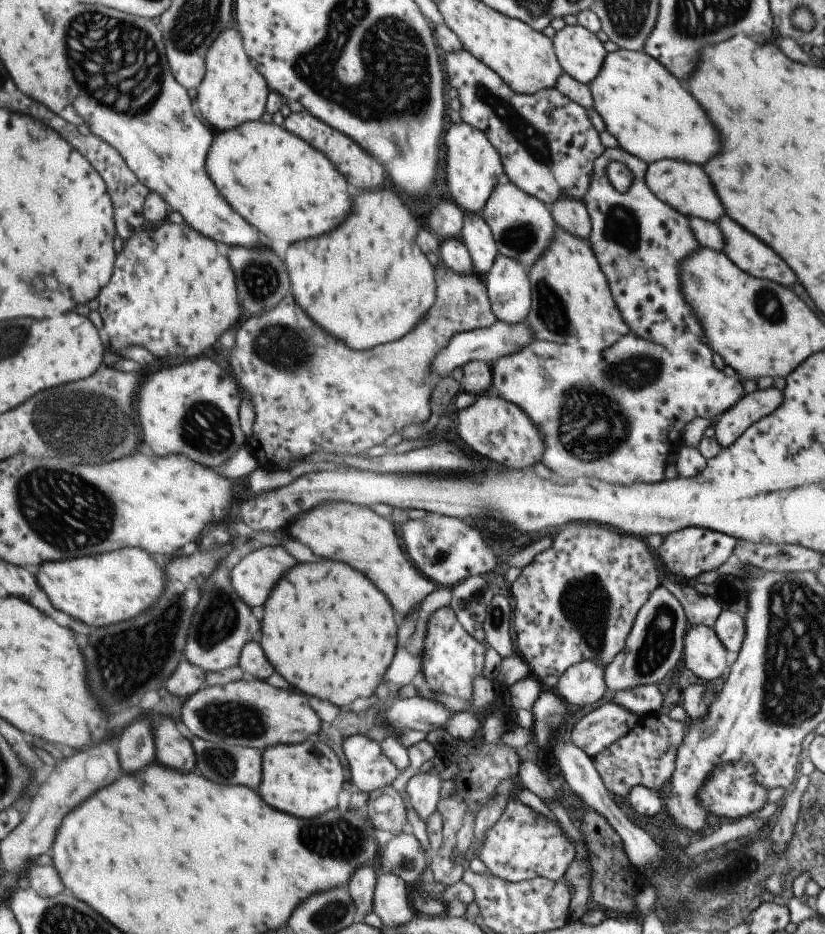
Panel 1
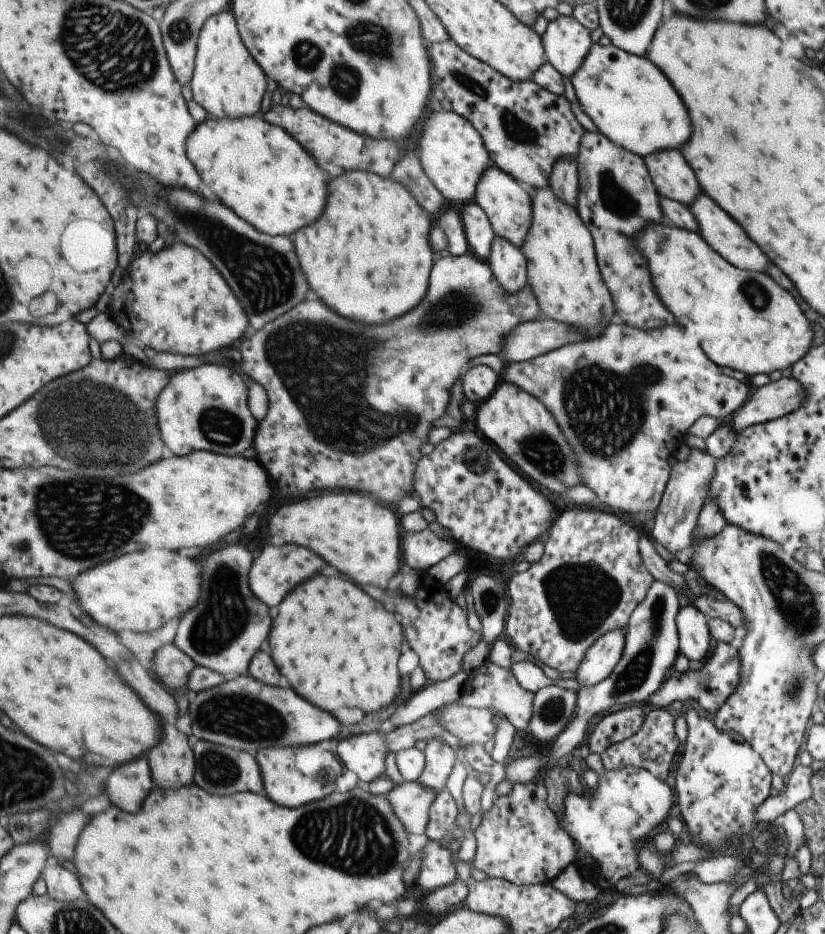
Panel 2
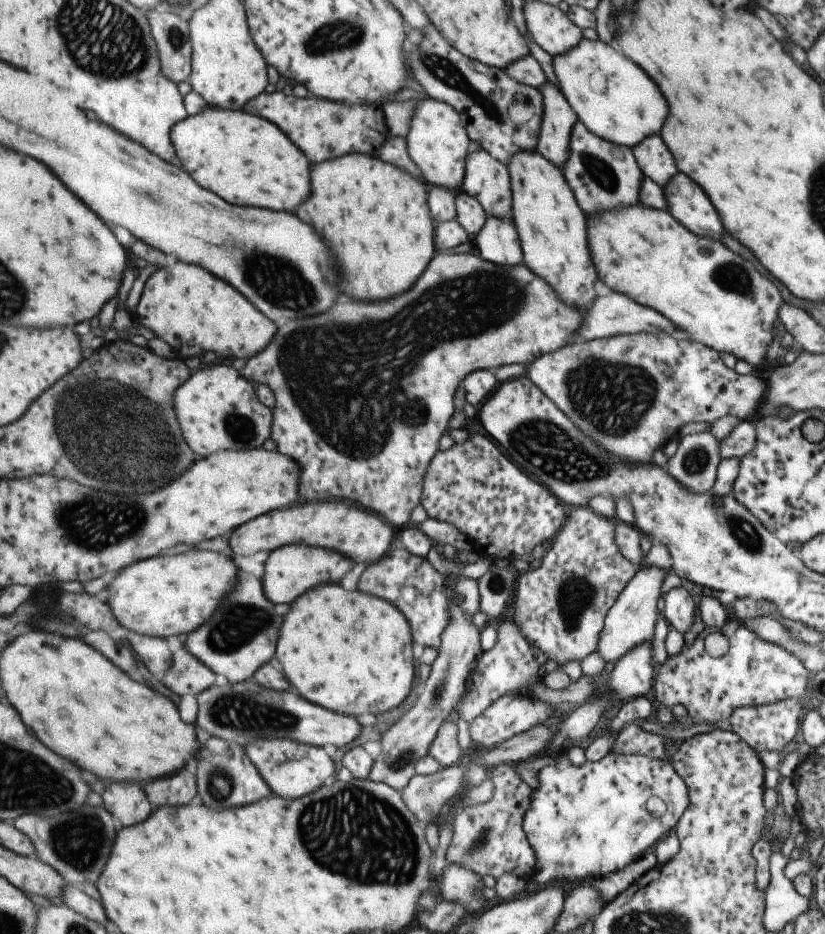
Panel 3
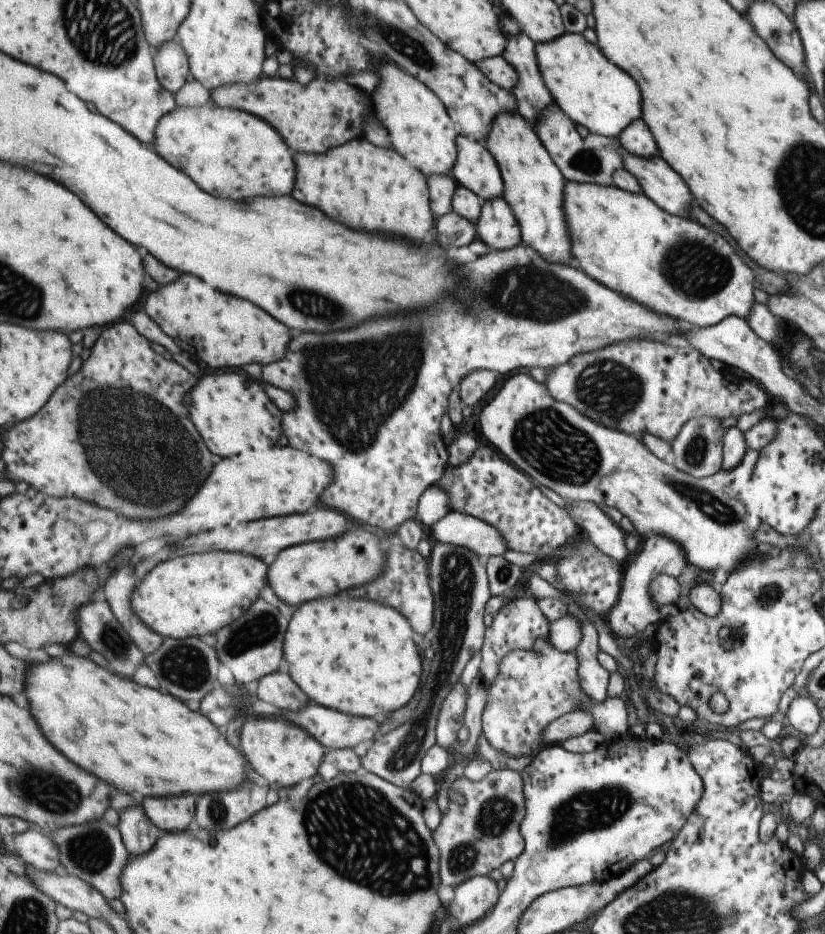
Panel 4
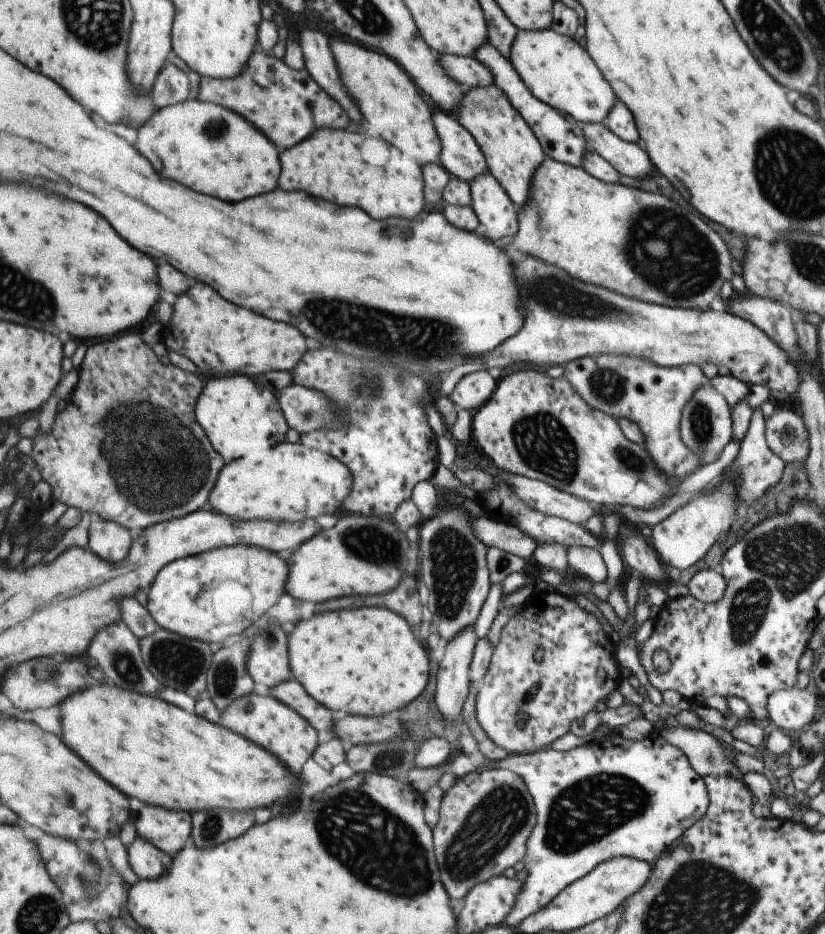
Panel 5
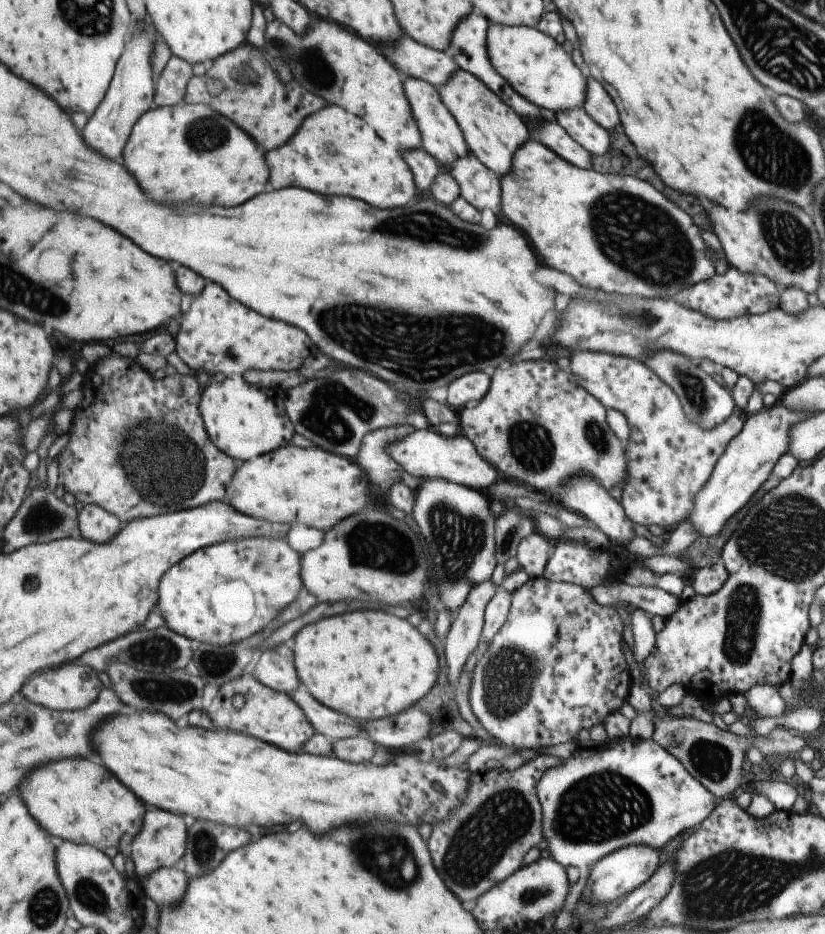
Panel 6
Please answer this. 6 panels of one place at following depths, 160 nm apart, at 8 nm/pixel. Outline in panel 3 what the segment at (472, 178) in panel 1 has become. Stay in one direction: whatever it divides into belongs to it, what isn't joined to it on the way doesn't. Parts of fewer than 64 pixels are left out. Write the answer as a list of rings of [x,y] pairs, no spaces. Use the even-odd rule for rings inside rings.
[[[431,98],[417,100],[409,120],[409,130],[405,134],[405,144],[411,162],[419,168],[427,187],[447,188],[454,194],[461,191],[469,136],[465,134],[459,114],[451,106]]]

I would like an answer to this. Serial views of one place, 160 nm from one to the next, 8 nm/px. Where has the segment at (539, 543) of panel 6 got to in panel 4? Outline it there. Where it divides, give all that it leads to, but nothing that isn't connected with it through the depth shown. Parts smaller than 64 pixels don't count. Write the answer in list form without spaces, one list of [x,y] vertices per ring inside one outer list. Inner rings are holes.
[[[449,511],[440,521],[437,521],[432,527],[426,529],[430,540],[439,541],[440,543],[452,544],[458,547],[465,547],[473,554],[476,554],[479,561],[485,564],[490,556],[502,555],[506,548],[506,542],[503,537],[497,533],[493,525],[480,521],[474,516],[463,514],[462,512]]]

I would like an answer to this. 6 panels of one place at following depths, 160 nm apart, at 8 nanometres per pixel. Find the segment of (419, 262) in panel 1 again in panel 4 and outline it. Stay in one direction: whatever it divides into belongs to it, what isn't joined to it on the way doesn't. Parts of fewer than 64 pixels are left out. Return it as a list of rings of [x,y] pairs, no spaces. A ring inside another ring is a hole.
[[[349,140],[337,148],[331,148],[323,154],[293,154],[295,164],[295,182],[291,196],[299,202],[305,202],[313,208],[319,208],[325,216],[333,218],[335,222],[341,222],[355,230],[377,230],[377,232],[389,232],[403,236],[413,242],[427,240],[429,232],[435,228],[435,216],[428,205],[428,186],[426,178],[411,166],[405,164],[405,160],[395,154],[391,148],[375,148],[367,140]]]

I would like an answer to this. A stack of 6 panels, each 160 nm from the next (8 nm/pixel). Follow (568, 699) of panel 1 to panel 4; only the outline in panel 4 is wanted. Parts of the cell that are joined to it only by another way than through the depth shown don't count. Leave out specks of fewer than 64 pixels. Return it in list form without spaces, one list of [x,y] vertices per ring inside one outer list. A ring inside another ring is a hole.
[[[651,534],[643,542],[641,552],[638,551],[638,554],[629,562],[630,566],[623,573],[618,599],[606,614],[606,621],[613,631],[612,633],[627,638],[638,632],[641,633],[645,626],[654,624],[659,620],[658,608],[648,591],[650,580],[658,574],[671,575],[672,577],[679,576],[684,570],[683,566],[685,566],[686,560],[683,549],[677,541],[663,535]]]

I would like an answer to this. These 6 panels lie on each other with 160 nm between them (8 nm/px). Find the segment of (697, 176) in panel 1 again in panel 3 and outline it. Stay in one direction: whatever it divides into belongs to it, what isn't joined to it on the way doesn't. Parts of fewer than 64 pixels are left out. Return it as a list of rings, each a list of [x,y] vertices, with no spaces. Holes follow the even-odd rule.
[[[647,136],[630,150],[641,173],[652,182],[657,180],[659,186],[663,186],[677,172],[673,158],[659,136]]]

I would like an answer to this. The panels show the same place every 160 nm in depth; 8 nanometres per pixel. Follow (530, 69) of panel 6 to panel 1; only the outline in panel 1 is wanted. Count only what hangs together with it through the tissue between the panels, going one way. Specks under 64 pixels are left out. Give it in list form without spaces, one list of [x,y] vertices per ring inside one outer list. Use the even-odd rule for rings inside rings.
[[[618,48],[606,52],[595,78],[585,86],[589,89],[593,110],[603,120],[604,130],[615,138],[618,146],[626,153],[646,162],[647,165],[659,158],[673,158],[699,164],[719,150],[717,132],[709,124],[701,106],[689,96],[689,92],[685,92],[685,88],[681,88],[681,84],[661,64],[657,64],[657,61],[647,56],[642,49],[628,51]]]

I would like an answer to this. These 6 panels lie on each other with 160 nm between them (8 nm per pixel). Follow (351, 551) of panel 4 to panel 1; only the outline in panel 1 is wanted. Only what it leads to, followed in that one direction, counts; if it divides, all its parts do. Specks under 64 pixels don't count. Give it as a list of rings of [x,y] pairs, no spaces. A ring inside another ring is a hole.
[[[263,546],[247,554],[230,569],[230,583],[240,601],[247,606],[261,606],[275,582],[297,564],[281,546]]]

